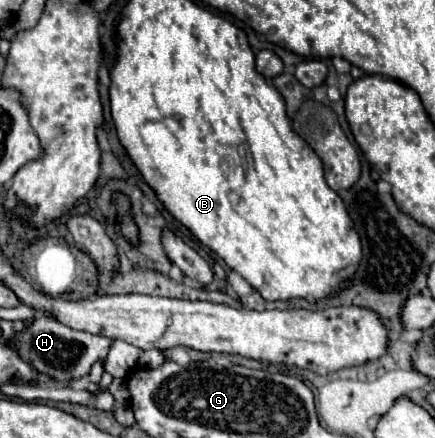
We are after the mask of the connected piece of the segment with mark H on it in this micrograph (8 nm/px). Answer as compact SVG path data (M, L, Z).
M48 317L48 319L30 321L28 327L16 335L16 347L20 351L20 357L24 361L32 363L32 367L38 369L40 373L44 373L60 383L72 383L74 379L88 375L90 367L100 357L106 357L110 339L98 337L98 335L92 335L86 331L74 331L68 325L60 323L58 319Z

